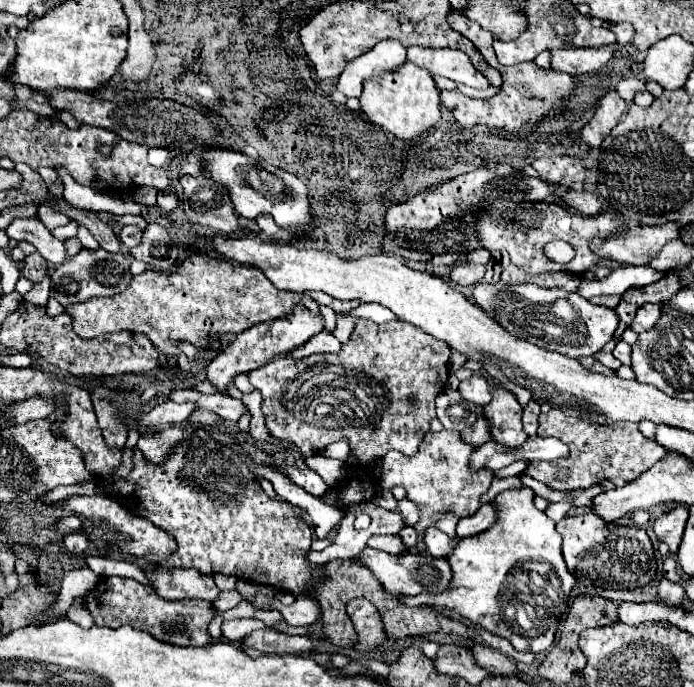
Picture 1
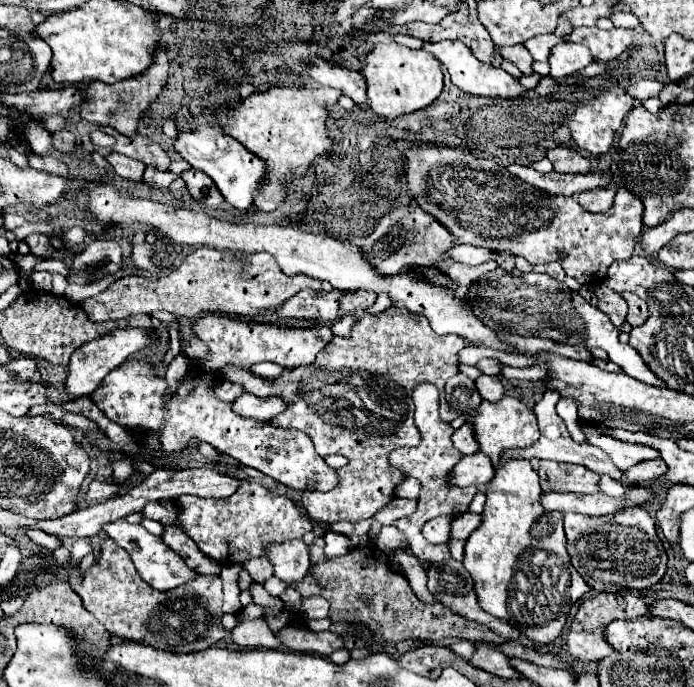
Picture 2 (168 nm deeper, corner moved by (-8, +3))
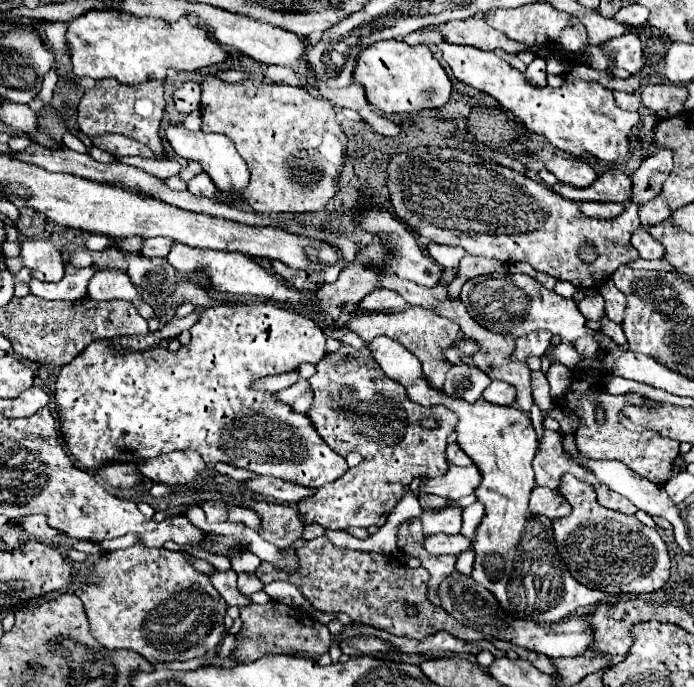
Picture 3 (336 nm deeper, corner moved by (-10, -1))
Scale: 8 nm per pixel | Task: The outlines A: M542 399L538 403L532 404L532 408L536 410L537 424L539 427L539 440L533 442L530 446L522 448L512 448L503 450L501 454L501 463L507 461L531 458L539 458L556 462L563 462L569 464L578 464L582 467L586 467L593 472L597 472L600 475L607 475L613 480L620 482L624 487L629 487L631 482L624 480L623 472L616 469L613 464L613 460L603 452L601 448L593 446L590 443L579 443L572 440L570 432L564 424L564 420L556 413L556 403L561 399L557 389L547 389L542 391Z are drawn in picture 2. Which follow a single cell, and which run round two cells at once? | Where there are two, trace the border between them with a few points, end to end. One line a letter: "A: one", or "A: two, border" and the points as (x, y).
A: one

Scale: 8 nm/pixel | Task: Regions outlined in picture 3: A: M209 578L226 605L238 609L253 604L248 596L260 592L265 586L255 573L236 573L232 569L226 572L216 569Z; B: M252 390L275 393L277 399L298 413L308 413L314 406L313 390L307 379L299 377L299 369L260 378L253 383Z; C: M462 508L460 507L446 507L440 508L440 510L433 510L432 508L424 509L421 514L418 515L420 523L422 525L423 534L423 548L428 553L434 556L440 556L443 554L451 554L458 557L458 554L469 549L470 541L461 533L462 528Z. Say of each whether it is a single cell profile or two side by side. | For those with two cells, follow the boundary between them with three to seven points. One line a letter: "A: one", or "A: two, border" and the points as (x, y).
A: two, border (237, 573), (237, 589), (247, 596)
B: two, border (299, 377), (288, 387), (279, 389), (275, 393)
C: two, border (460, 533), (448, 534), (438, 532), (425, 536)

